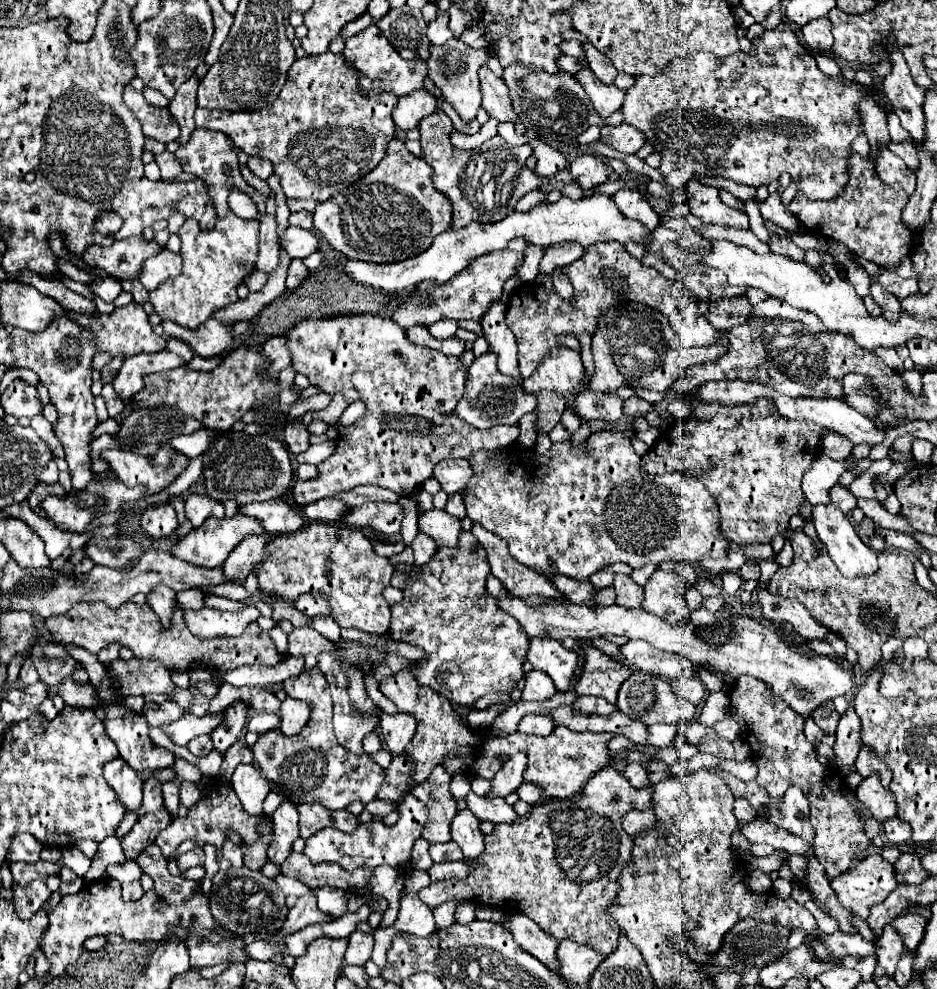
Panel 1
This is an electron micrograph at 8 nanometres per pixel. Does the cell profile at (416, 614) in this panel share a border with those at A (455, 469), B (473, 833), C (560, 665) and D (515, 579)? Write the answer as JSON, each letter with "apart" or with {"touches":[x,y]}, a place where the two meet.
{"A":"apart","B":"apart","C":{"touches":[528,648]},"D":{"touches":[484,550]}}

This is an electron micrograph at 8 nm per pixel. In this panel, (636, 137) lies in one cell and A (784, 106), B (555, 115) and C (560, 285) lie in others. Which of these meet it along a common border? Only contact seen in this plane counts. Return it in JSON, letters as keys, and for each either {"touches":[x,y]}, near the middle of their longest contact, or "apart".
{"A":{"touches":[637,130]},"B":{"touches":[611,125]},"C":"apart"}

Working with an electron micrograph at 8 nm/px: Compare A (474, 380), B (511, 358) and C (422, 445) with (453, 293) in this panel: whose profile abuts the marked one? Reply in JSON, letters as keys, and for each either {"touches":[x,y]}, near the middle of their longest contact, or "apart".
{"A":"apart","B":{"touches":[488,308]},"C":{"touches":[397,322]}}

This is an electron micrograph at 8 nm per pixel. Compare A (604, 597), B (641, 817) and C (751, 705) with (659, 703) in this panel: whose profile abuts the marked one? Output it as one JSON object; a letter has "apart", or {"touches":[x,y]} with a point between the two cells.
{"A":"apart","B":"apart","C":"apart"}

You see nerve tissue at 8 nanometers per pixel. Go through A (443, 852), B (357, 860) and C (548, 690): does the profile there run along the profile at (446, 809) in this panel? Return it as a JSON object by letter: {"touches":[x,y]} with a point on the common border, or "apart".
{"A":{"touches":[440,842]},"B":{"touches":[425,806]},"C":"apart"}

